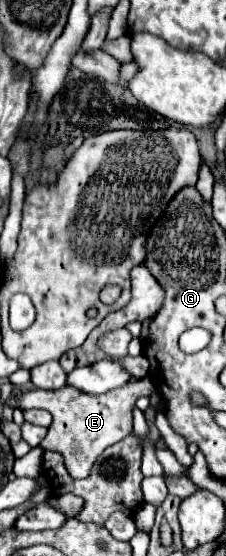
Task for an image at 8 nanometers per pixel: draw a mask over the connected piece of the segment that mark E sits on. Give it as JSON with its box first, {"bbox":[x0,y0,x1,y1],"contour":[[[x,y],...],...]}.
{"bbox":[16,378,154,478],"contour":[[[150,378],[130,380],[128,384],[114,388],[106,394],[92,396],[76,390],[72,386],[64,386],[60,390],[30,390],[18,396],[16,406],[20,410],[28,408],[44,408],[54,420],[48,428],[48,436],[40,444],[44,450],[54,450],[64,456],[64,466],[72,478],[86,478],[90,474],[92,464],[102,454],[104,448],[124,440],[132,432],[132,408],[140,396],[152,394],[154,384]]]}

